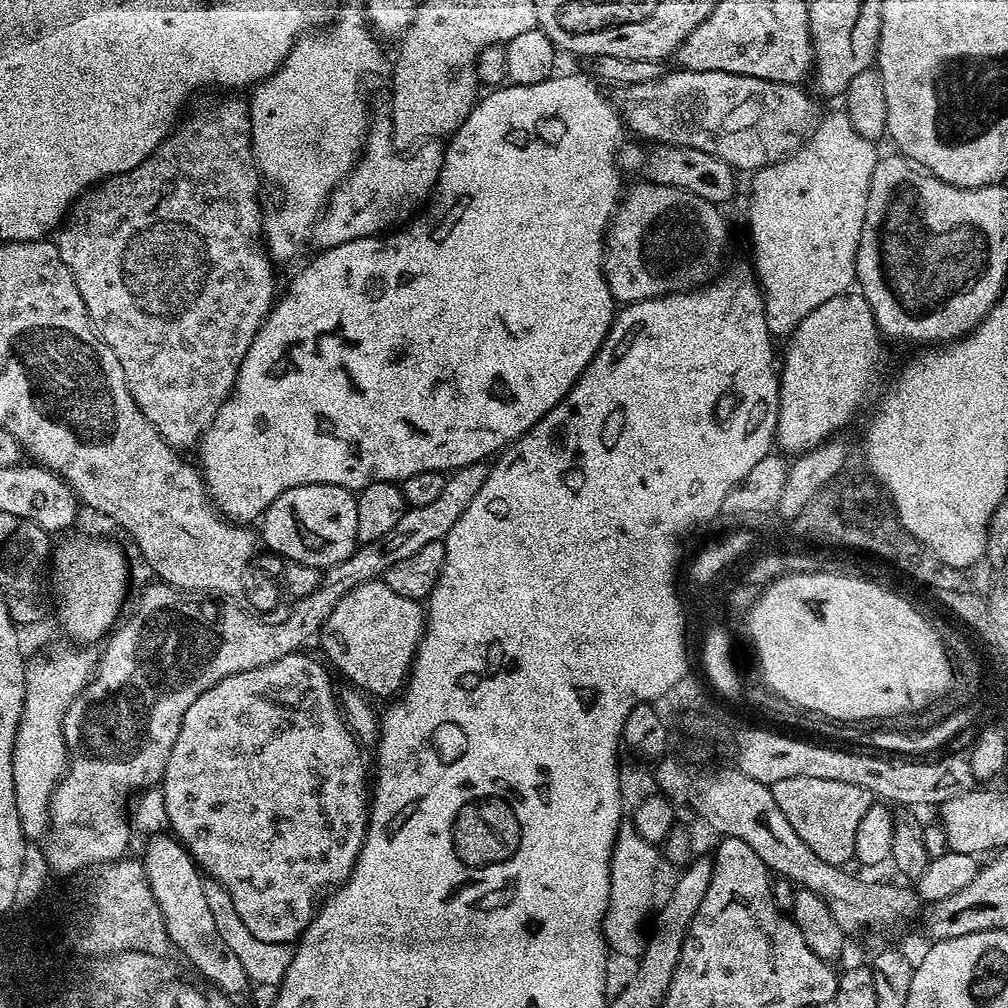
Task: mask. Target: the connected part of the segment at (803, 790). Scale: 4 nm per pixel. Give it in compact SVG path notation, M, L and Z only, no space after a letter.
M812 777L784 778L770 787L774 802L778 802L790 826L794 826L794 834L798 834L822 862L844 866L848 859L851 861L855 857L858 826L874 803L873 794L853 782Z

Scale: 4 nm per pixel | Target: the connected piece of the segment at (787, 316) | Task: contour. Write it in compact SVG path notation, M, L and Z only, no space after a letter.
M839 111L830 113L821 124L819 121L811 129L810 135L805 139L804 143L795 152L790 153L789 156L784 157L776 164L759 169L753 175L756 177L752 180L752 201L748 204L748 228L752 231L752 256L756 259L756 272L760 275L758 284L762 289L764 314L768 317L769 329L776 334L779 334L779 332L791 334L795 328L800 327L803 320L808 319L810 313L818 310L818 306L830 302L830 298L845 295L851 289L848 287L853 287L856 279L858 242L862 234L862 222L866 218L866 198L870 190L870 178L876 169L878 153L876 153L877 145L873 141L867 140L862 134L858 134L858 130L854 130L847 111Z

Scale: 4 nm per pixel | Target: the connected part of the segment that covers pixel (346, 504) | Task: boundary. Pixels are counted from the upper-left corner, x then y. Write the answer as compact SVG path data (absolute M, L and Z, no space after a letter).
M299 484L278 494L264 511L263 524L262 544L269 553L321 570L350 558L358 547L356 496L337 484Z

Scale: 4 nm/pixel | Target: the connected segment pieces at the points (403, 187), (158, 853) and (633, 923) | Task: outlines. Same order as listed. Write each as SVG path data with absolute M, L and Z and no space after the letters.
M374 132L367 137L366 147L348 179L329 195L322 215L313 225L312 235L321 249L333 248L358 237L379 235L391 229L397 223L395 220L399 218L400 211L415 213L436 183L442 159L439 143L425 143L411 160L411 155L401 155L393 149L392 141L385 133L383 136Z
M152 834L147 837L148 845L144 848L142 867L153 898L165 920L168 939L176 950L179 949L213 983L212 986L217 991L225 992L233 998L243 997L243 992L250 988L250 981L246 970L242 970L242 962L230 954L230 946L226 946L226 942L222 942L216 933L214 918L210 914L204 893L205 877L187 847L175 835L164 835Z
M621 823L612 847L610 898L602 925L607 947L620 956L639 958L644 955L646 947L644 927L647 924L649 927L650 917L654 912L652 899L656 896L656 850L657 845L642 838L633 823Z

